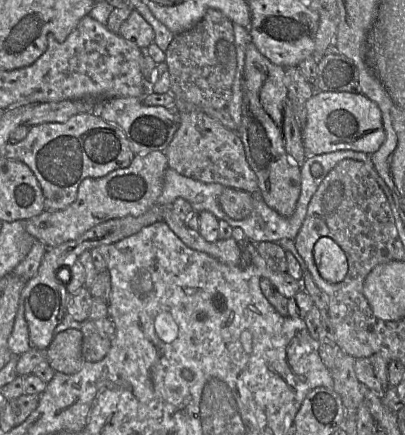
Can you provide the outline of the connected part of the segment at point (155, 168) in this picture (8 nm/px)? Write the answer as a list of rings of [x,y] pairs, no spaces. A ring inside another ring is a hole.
[[[163,151],[137,154],[131,164],[100,178],[85,178],[76,200],[59,211],[43,211],[25,222],[26,231],[47,248],[75,240],[92,227],[110,219],[140,216],[152,208],[161,195],[168,160]]]

